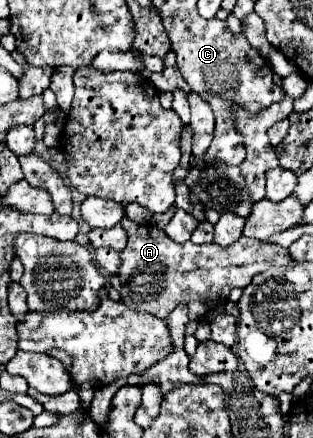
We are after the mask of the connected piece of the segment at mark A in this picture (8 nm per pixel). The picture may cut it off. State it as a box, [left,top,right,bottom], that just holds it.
[121,217,293,319]

